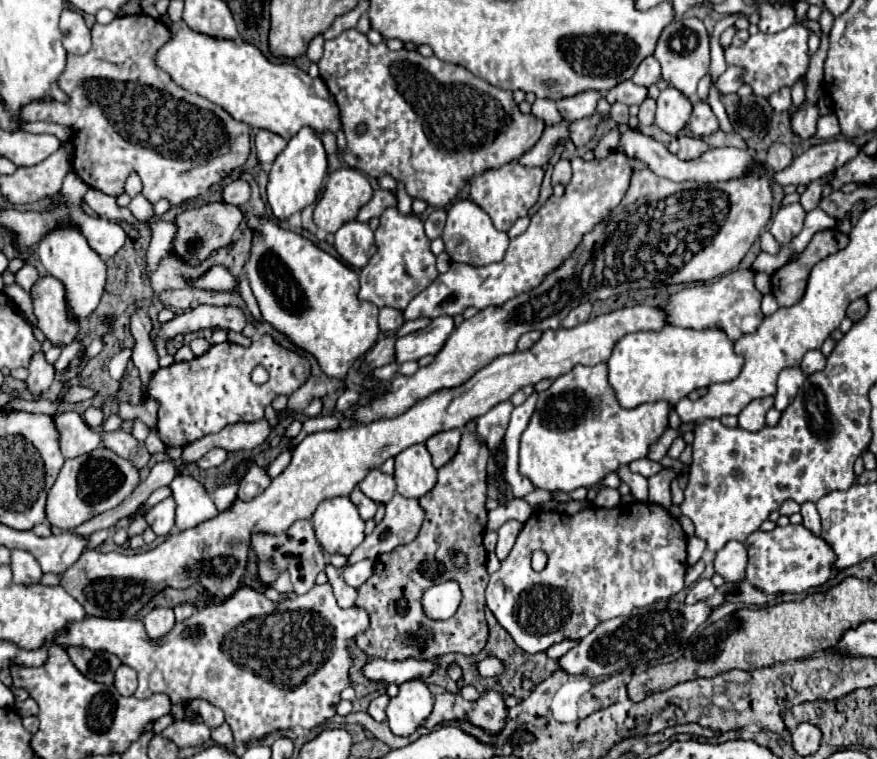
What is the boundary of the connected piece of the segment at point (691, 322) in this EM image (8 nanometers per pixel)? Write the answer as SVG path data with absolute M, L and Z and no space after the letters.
M733 270L715 282L683 288L677 294L671 294L665 300L665 304L657 308L665 312L665 322L671 326L693 328L693 330L719 328L727 334L731 342L737 342L741 336L753 334L763 322L763 312L761 312L763 296L753 286L753 278L755 274L751 270Z

